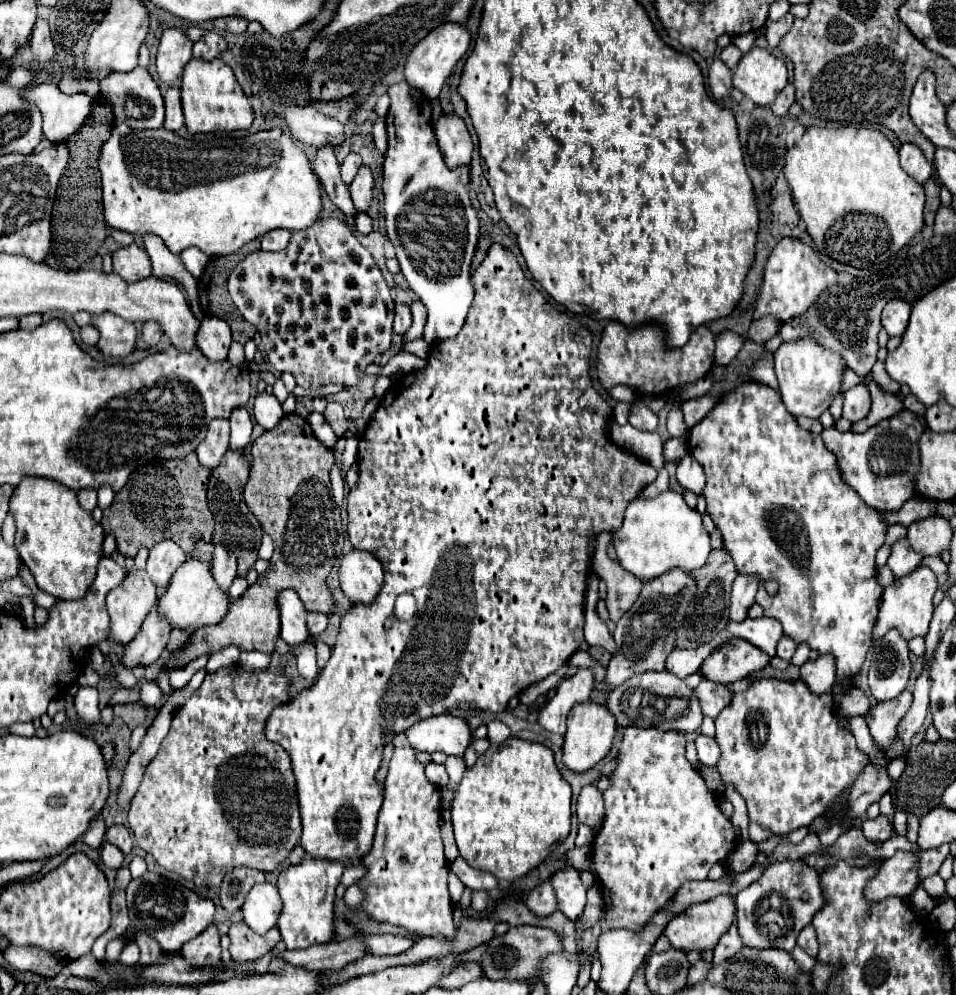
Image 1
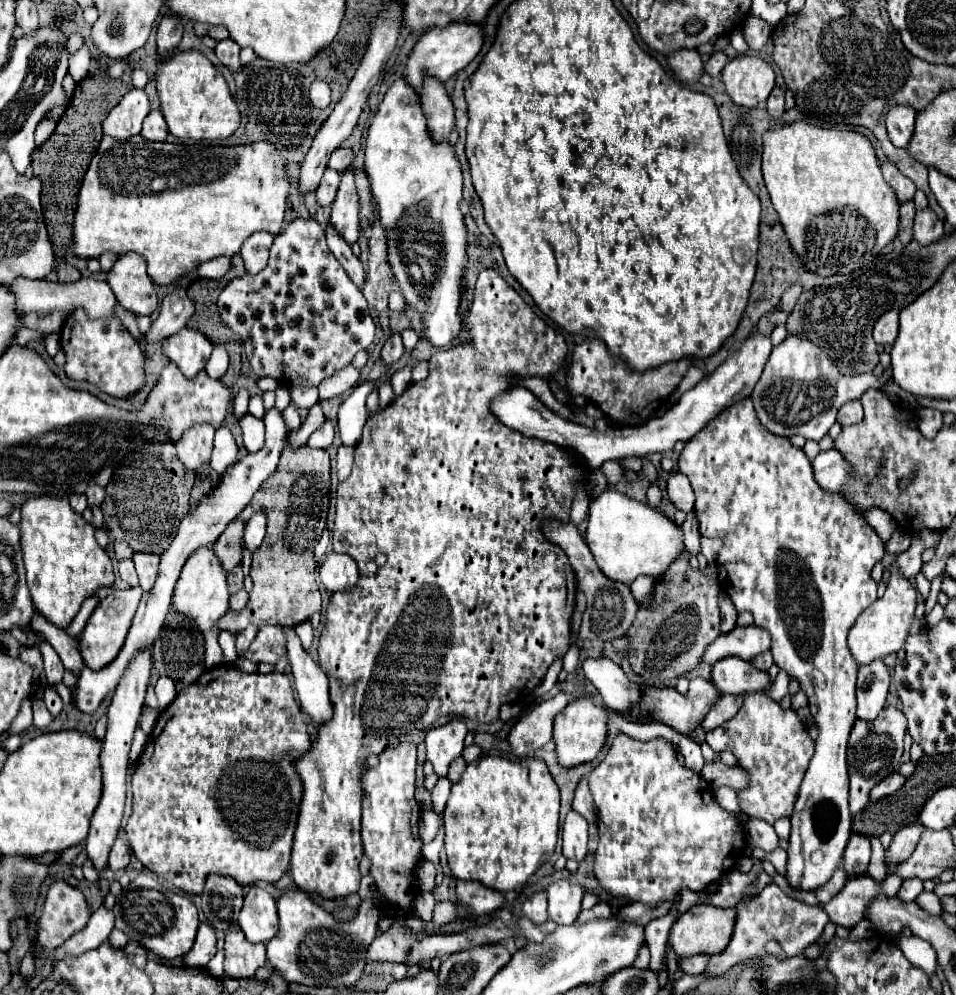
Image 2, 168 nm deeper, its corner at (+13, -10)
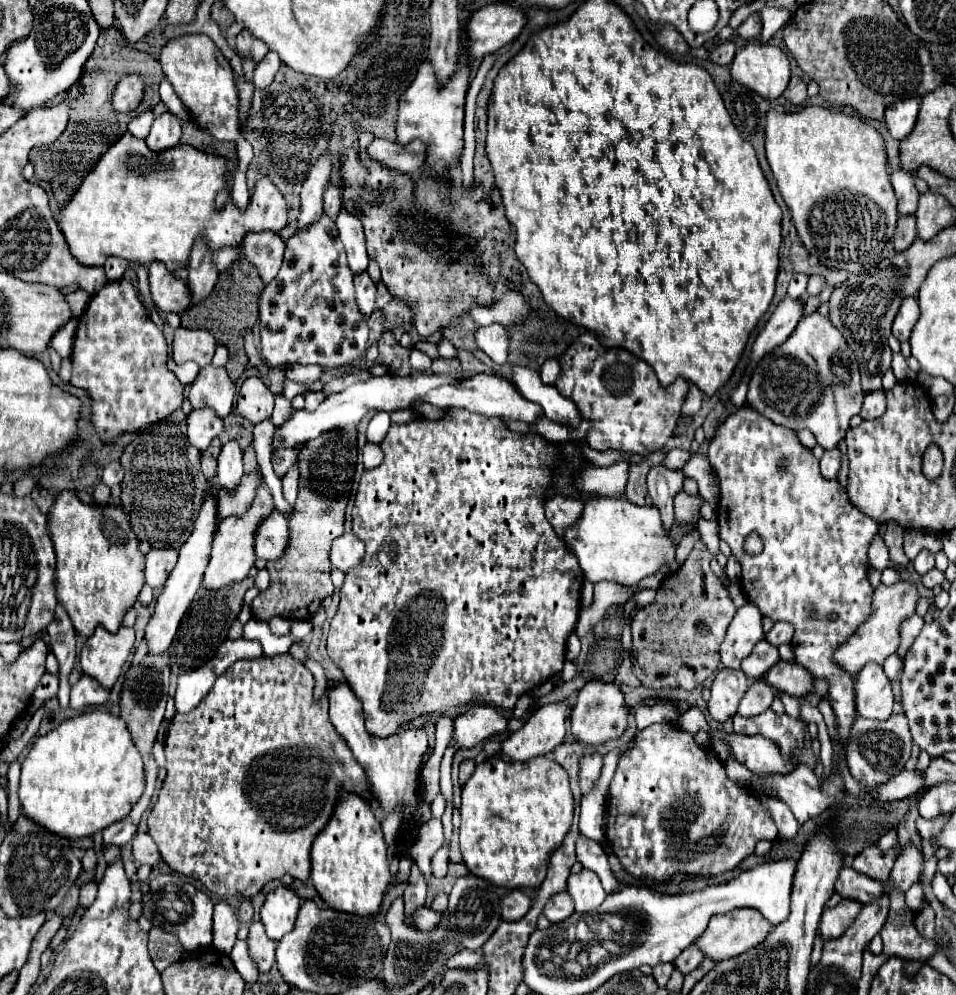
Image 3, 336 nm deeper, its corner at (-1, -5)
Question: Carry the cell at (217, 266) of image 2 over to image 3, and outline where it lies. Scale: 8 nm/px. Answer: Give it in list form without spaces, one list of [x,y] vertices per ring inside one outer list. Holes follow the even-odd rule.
[[[248,232],[240,244],[238,262],[250,264],[260,272],[264,284],[272,282],[284,258],[284,240],[276,232]]]

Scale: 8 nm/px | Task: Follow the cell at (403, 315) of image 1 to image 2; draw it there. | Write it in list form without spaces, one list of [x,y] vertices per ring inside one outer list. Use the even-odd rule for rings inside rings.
[[[394,333],[382,347],[380,359],[384,361],[384,365],[394,365],[400,361],[400,357],[402,357],[402,339],[398,333]]]

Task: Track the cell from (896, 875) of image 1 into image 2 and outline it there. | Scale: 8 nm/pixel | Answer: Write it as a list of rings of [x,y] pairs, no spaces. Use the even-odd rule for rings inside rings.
[[[898,873],[888,875],[886,881],[880,885],[876,885],[876,881],[872,881],[866,875],[856,877],[856,879],[852,877],[852,879],[848,879],[846,887],[836,897],[832,897],[830,903],[824,905],[824,911],[828,913],[828,917],[834,925],[852,929],[858,921],[862,921],[864,907],[866,907],[868,899],[872,899],[872,895],[882,893],[882,895],[896,897],[900,885],[902,885],[902,877]]]

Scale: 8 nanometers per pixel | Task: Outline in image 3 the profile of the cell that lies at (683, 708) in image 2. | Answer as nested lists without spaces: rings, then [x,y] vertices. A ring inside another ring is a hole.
[[[728,670],[716,674],[712,682],[712,696],[708,700],[708,714],[716,722],[724,722],[734,716],[740,704],[740,698],[748,690],[748,678],[742,670]]]

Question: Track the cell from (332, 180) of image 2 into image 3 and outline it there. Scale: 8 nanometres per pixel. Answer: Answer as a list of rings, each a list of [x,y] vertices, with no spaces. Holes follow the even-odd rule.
[[[330,184],[324,192],[324,212],[330,218],[336,218],[342,208],[342,188],[340,184]]]

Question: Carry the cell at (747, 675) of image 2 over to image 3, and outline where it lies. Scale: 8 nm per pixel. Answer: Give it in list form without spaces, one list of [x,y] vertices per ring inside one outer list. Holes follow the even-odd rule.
[[[780,660],[774,668],[770,668],[764,674],[766,684],[770,684],[774,690],[786,692],[790,696],[804,696],[810,694],[812,690],[812,676],[798,664],[788,664],[784,660]]]

